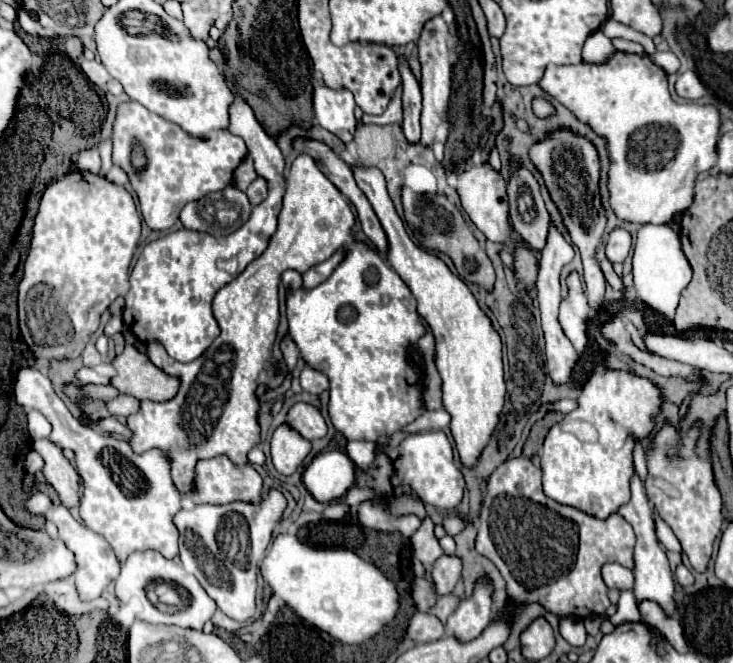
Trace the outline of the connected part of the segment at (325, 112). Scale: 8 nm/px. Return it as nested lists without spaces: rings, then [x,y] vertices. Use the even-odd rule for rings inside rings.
[[[317,84],[313,90],[313,112],[321,128],[329,130],[343,142],[351,142],[357,120],[353,116],[355,100],[347,88],[329,88]]]

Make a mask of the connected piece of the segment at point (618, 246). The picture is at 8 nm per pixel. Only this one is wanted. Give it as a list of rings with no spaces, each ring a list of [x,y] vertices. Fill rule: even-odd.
[[[615,228],[607,236],[605,254],[609,262],[623,262],[631,250],[631,234],[625,228]]]

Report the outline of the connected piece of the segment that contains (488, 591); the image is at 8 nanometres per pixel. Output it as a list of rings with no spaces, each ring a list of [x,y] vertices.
[[[481,576],[475,586],[473,594],[457,606],[457,610],[447,620],[447,634],[459,636],[459,640],[467,642],[477,638],[487,624],[491,622],[491,606],[493,606],[493,582],[489,576]]]

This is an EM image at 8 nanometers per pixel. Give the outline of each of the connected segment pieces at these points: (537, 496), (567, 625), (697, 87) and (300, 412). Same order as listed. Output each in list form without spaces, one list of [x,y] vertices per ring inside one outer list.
[[[511,458],[489,476],[477,550],[499,568],[511,602],[507,606],[537,602],[555,616],[571,616],[571,606],[611,604],[601,568],[607,562],[633,566],[633,548],[633,526],[621,514],[595,520],[547,498],[541,488],[541,468],[529,458]]]
[[[563,618],[559,624],[559,632],[561,636],[571,644],[571,646],[583,646],[587,632],[583,626],[583,620],[571,620],[571,618]]]
[[[687,70],[687,72],[679,74],[675,90],[685,100],[699,100],[707,92],[707,88],[703,86],[703,82],[695,70]]]
[[[297,402],[291,406],[291,410],[287,412],[287,424],[309,442],[323,438],[327,432],[327,424],[321,412],[305,402]]]

